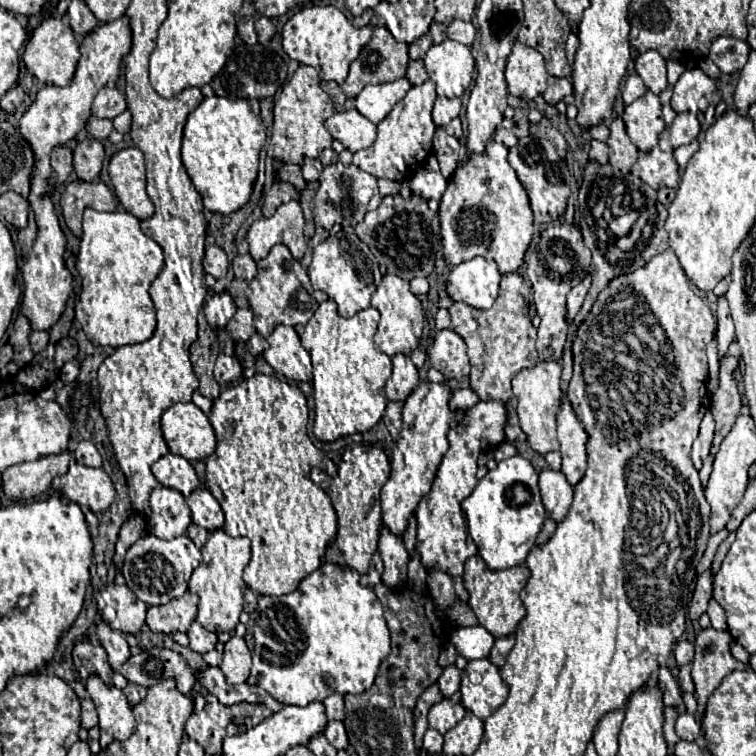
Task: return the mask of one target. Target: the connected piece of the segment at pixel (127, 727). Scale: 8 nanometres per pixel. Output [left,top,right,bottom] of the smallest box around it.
[86,674,134,748]

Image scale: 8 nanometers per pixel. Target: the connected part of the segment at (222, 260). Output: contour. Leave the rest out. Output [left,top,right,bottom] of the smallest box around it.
[202,246,228,278]

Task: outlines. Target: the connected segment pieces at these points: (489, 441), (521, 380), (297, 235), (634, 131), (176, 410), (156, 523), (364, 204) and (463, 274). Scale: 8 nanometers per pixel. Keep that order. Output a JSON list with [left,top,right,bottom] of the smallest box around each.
[[416,400,508,576],[512,360,562,454],[246,200,306,260],[622,90,666,152],[162,402,216,462],[150,486,192,540],[314,162,382,230],[448,256,500,308]]

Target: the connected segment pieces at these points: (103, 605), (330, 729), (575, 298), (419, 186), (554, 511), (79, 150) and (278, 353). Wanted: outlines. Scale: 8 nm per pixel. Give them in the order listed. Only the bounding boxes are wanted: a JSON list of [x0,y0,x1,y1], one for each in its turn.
[[96,584,146,634],[324,722,348,750],[566,276,590,324],[410,170,448,200],[538,468,574,522],[74,140,104,182],[264,324,312,382]]

